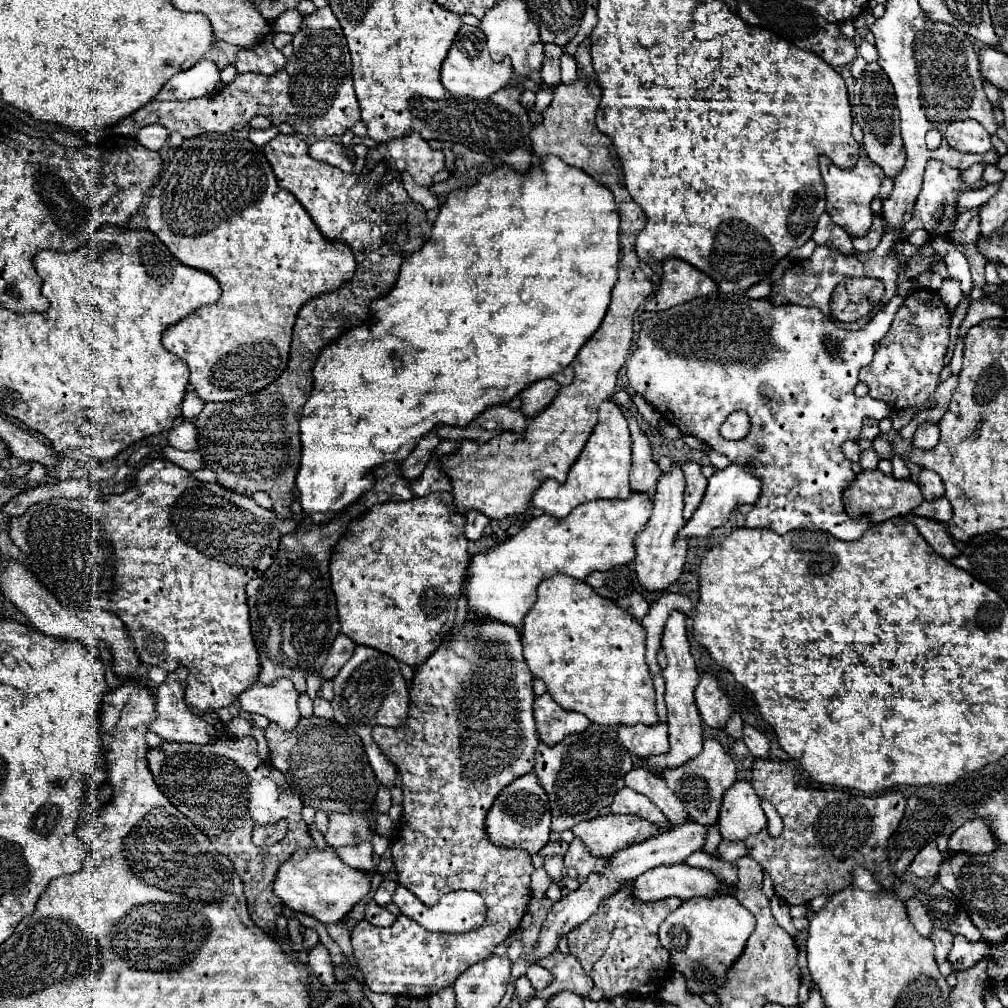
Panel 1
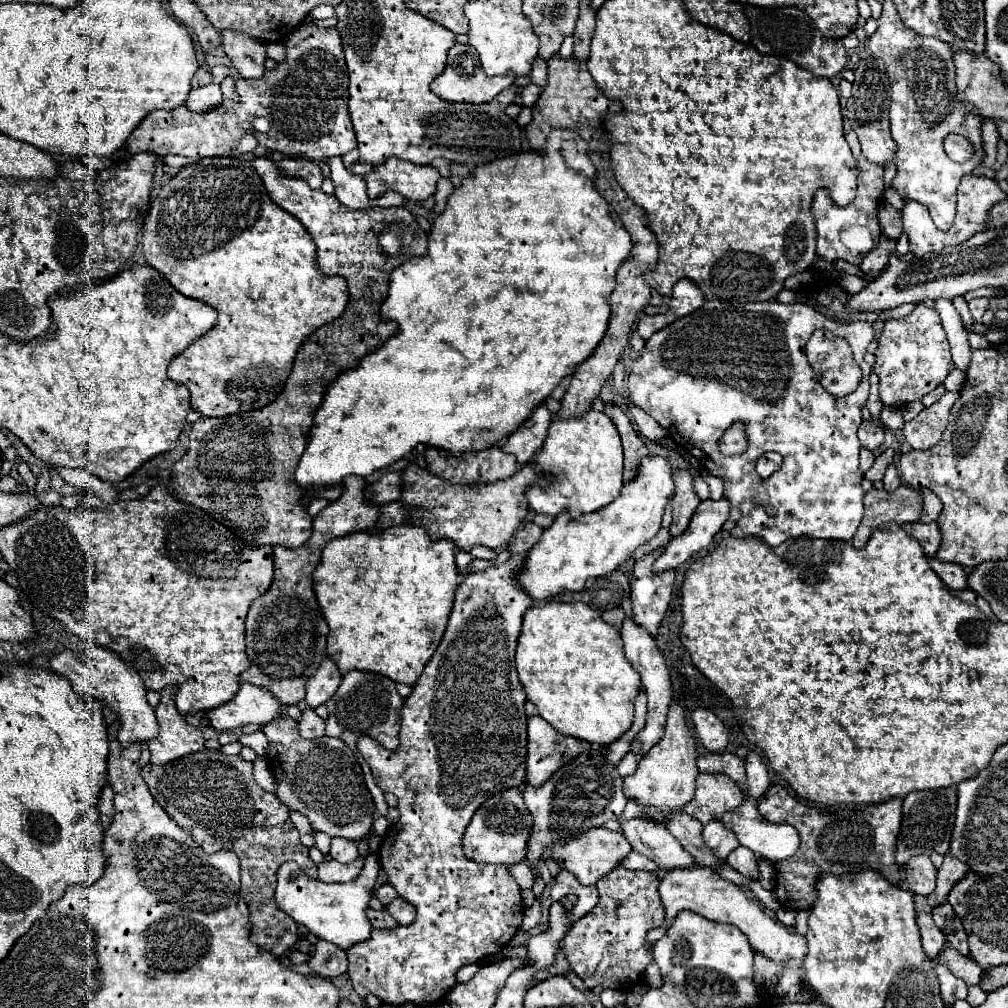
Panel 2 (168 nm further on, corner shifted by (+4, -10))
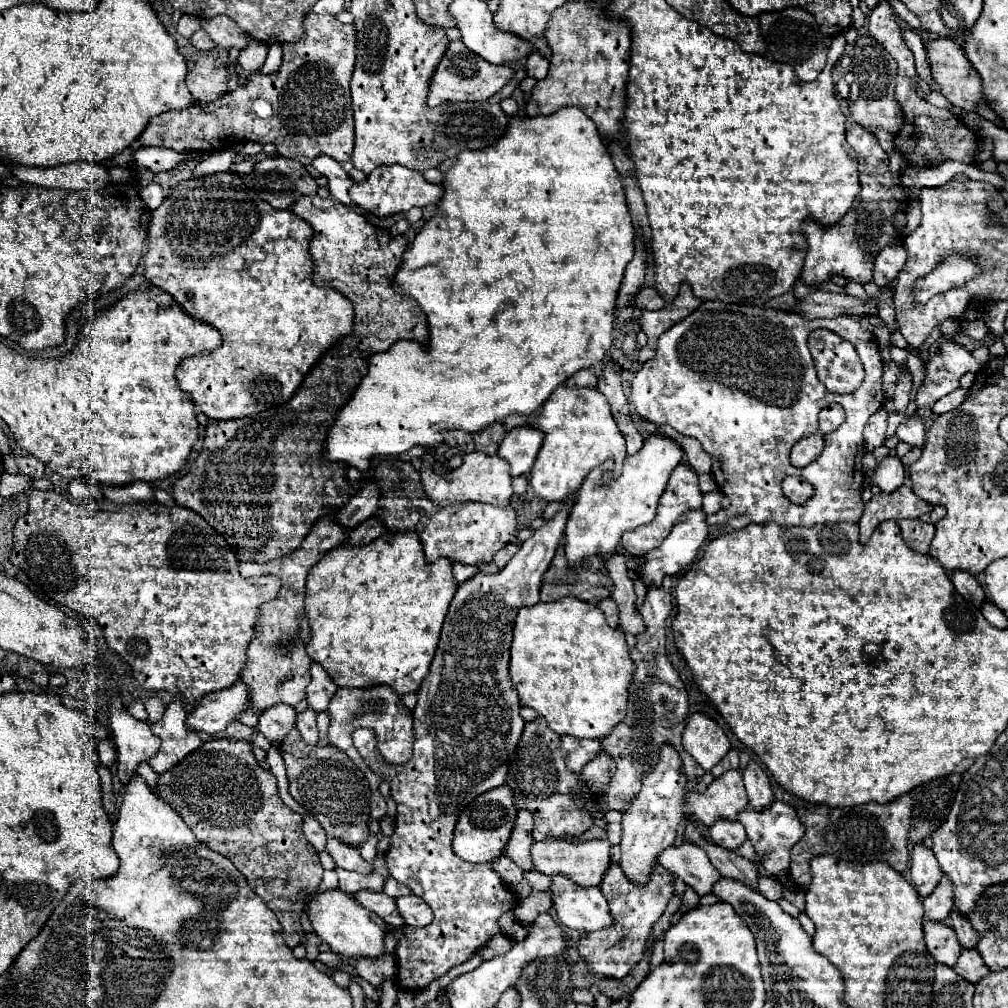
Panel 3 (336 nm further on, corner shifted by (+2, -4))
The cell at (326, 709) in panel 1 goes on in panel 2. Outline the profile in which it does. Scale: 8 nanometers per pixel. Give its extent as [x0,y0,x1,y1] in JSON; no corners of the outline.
[298,709,324,739]

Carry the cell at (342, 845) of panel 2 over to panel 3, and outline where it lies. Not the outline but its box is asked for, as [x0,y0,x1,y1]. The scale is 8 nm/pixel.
[326,837,372,873]

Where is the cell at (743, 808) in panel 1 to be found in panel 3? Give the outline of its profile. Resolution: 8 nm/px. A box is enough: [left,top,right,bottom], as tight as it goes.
[738,801,804,875]

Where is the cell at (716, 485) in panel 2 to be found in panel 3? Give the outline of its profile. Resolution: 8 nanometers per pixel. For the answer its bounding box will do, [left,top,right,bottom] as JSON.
[702,489,724,515]

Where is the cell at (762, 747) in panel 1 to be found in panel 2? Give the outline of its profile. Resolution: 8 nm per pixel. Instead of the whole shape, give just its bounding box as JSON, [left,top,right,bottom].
[746,753,770,799]

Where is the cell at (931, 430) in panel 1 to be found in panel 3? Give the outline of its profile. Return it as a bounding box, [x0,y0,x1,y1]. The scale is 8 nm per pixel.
[896,417,926,447]

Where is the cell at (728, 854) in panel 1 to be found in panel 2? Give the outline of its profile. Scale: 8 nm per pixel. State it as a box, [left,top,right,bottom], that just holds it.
[730,847,760,879]

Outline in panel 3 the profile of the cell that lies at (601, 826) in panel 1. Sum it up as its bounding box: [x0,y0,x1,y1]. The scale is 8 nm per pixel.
[532,833,612,887]

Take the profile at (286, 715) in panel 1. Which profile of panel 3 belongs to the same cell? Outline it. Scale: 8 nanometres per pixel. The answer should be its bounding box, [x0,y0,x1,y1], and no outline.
[188,681,250,735]

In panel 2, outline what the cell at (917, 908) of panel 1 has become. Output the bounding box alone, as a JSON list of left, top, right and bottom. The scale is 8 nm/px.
[916,913,946,959]

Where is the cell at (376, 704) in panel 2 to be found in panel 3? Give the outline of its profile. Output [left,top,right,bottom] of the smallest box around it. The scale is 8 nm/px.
[328,685,414,819]

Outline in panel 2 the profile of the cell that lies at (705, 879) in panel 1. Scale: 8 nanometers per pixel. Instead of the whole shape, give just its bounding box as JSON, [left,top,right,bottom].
[650,867,816,1003]

